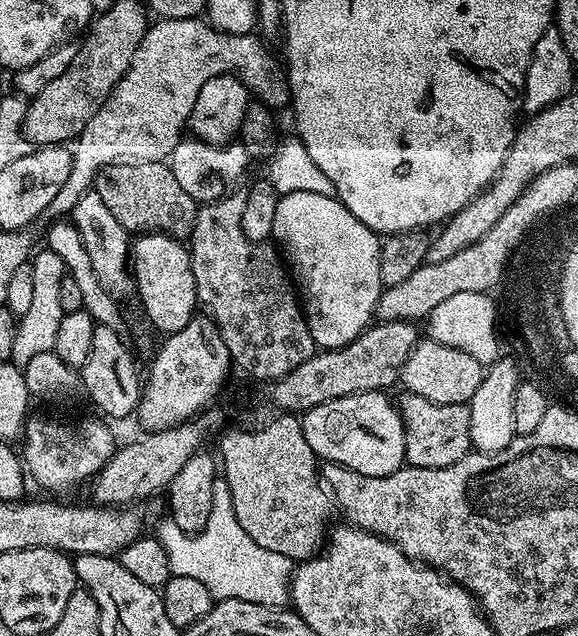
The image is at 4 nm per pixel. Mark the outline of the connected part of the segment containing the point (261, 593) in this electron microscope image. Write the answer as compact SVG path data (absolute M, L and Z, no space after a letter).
M223 478L217 479L214 486L214 502L210 510L210 518L206 522L204 531L195 534L183 532L171 518L164 518L158 531L158 539L170 558L173 576L185 576L186 578L198 578L206 590L216 600L245 600L255 604L265 604L271 608L282 608L290 600L290 577L294 571L293 561L288 560L282 554L274 554L274 550L266 550L238 526L238 518L234 514L234 506L230 502L230 490L228 483Z

